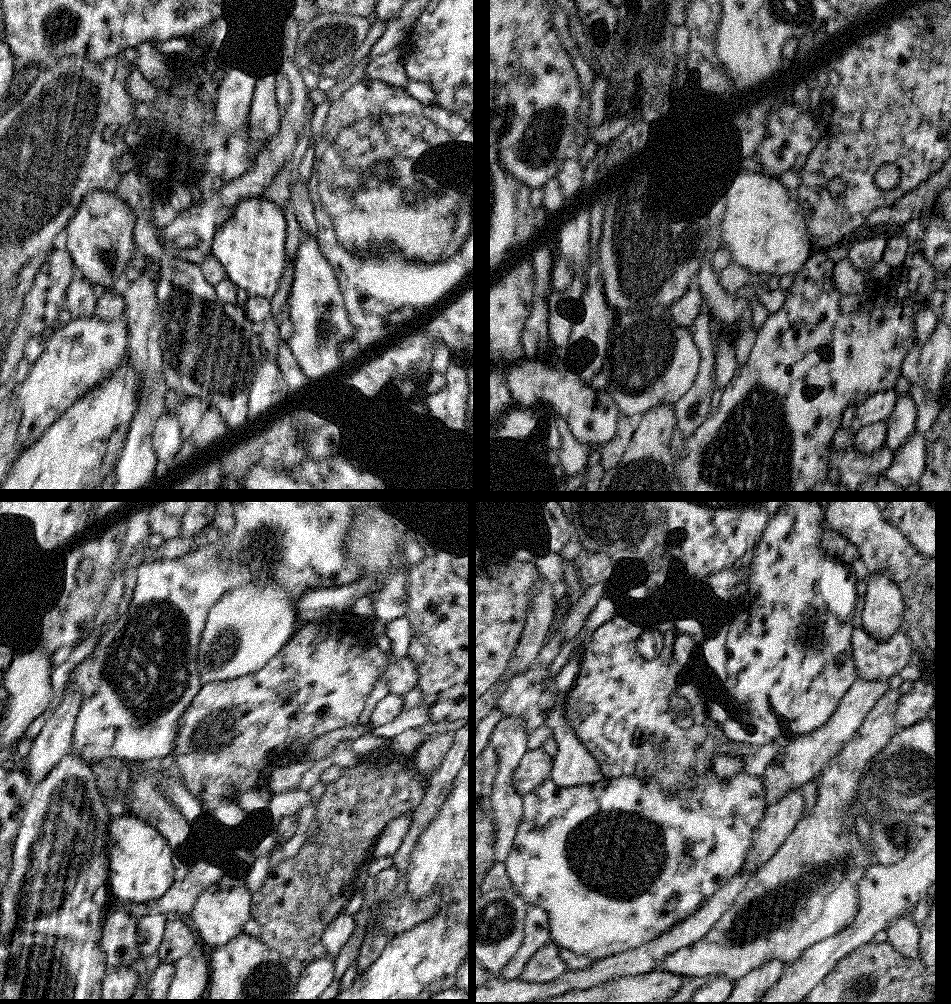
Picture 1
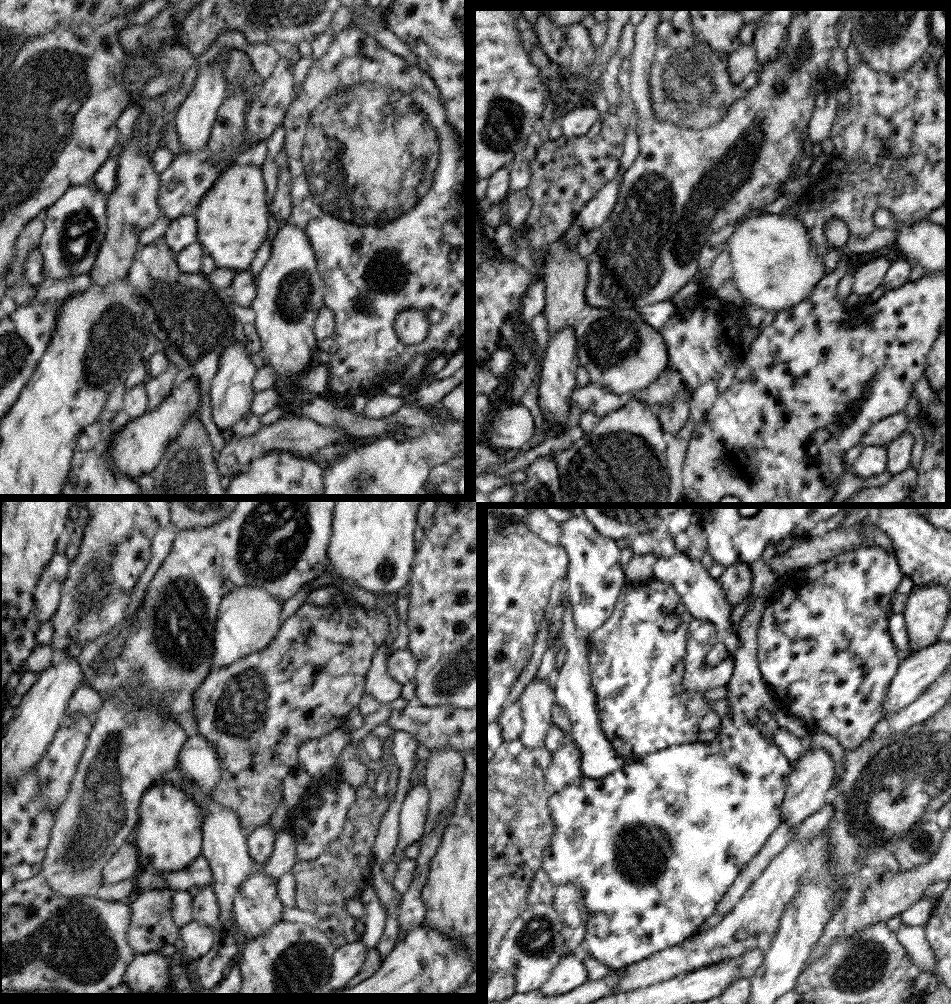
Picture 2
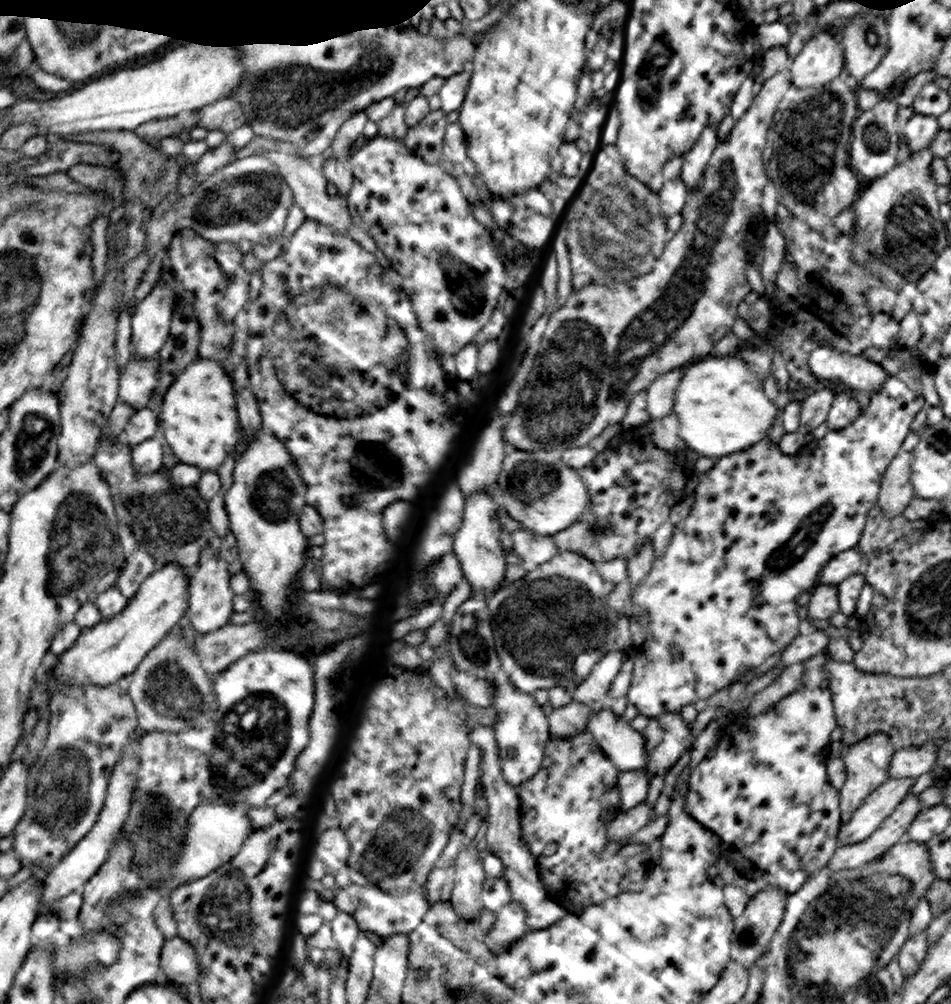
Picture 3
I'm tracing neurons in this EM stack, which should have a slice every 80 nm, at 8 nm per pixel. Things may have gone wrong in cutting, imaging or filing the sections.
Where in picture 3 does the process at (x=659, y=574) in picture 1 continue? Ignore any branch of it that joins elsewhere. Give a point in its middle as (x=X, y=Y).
(x=624, y=747)

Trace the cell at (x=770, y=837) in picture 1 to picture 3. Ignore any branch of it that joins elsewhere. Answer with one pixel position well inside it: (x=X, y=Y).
(x=753, y=930)

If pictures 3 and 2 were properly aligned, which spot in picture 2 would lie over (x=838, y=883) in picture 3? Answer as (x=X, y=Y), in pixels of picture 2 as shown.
(x=893, y=738)

